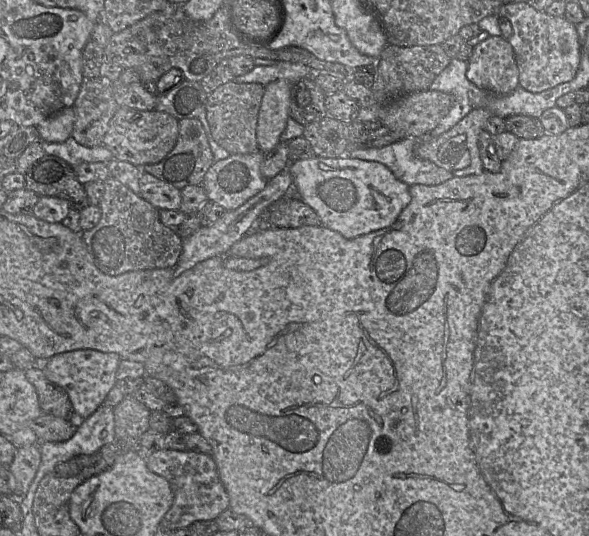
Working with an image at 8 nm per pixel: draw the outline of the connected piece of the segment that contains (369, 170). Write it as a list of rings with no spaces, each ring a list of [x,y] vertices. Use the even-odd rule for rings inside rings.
[[[313,156],[290,162],[287,170],[293,178],[293,189],[288,195],[300,198],[315,210],[323,226],[347,239],[391,226],[411,200],[410,185],[376,161]]]

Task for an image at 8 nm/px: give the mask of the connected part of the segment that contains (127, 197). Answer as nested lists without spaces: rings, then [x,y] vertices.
[[[109,177],[103,184],[100,220],[90,230],[80,233],[96,267],[110,276],[175,267],[182,252],[183,239],[175,229],[160,221],[159,210],[115,178]]]

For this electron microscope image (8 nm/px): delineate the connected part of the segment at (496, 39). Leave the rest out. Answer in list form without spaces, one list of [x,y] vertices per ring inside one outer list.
[[[489,36],[473,47],[466,77],[478,88],[498,95],[519,86],[518,67],[512,46],[502,36]]]

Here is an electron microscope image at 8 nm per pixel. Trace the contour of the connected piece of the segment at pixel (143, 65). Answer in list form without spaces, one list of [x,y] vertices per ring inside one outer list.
[[[168,4],[165,8],[163,8],[162,10],[159,10],[157,12],[154,12],[150,15],[148,15],[147,17],[145,17],[144,19],[140,20],[139,22],[135,23],[134,25],[122,30],[121,32],[115,33],[111,36],[111,38],[109,39],[109,42],[107,43],[107,45],[104,47],[104,62],[111,62],[114,64],[117,64],[118,66],[120,66],[122,69],[133,69],[137,72],[137,74],[139,75],[140,78],[140,83],[145,84],[148,82],[155,82],[157,83],[158,79],[165,74],[167,71],[173,69],[173,68],[177,68],[179,70],[182,71],[182,73],[184,74],[185,80],[188,81],[193,81],[193,82],[200,82],[203,80],[203,78],[205,78],[215,67],[216,65],[224,60],[224,59],[229,59],[235,56],[248,56],[252,59],[256,59],[257,57],[263,57],[263,58],[268,58],[268,59],[272,59],[272,60],[285,60],[285,59],[292,59],[294,58],[294,60],[303,60],[306,62],[306,66],[309,66],[312,70],[313,70],[313,74],[316,72],[326,72],[329,74],[333,74],[335,76],[338,77],[342,77],[345,78],[345,81],[348,80],[348,70],[352,69],[352,68],[347,68],[342,64],[339,63],[335,63],[335,62],[327,62],[324,60],[319,60],[317,59],[313,54],[303,50],[303,49],[299,49],[299,48],[290,48],[289,50],[287,49],[272,49],[270,50],[270,48],[266,47],[258,47],[258,46],[250,46],[247,44],[244,44],[242,42],[240,42],[235,35],[229,30],[228,25],[227,25],[227,15],[226,15],[226,10],[225,8],[222,6],[214,15],[213,17],[208,20],[208,21],[204,21],[204,22],[195,22],[193,20],[191,20],[190,18],[188,18],[186,16],[186,14],[183,12],[183,9],[181,7],[182,5],[173,5],[173,4]]]

